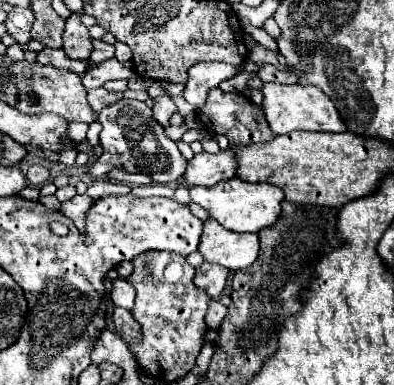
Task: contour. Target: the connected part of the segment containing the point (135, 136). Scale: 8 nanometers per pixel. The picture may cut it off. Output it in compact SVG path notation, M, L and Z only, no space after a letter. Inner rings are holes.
M121 99L115 105L107 105L107 109L99 113L99 123L103 125L103 131L101 131L103 155L95 163L87 165L85 173L89 177L101 179L113 167L123 167L129 173L137 173L141 169L141 173L149 175L153 183L161 183L161 185L175 183L183 177L187 161L177 149L177 143L169 139L165 135L165 129L151 117L149 105L135 99ZM139 157L147 157L141 167L139 167Z

